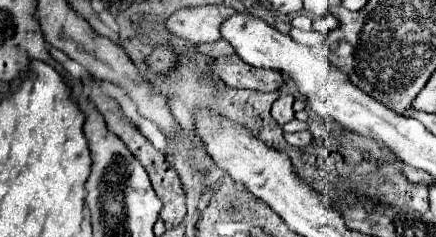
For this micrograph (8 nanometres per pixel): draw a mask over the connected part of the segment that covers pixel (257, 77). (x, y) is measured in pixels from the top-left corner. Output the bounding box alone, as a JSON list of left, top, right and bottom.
[212,57,282,91]

